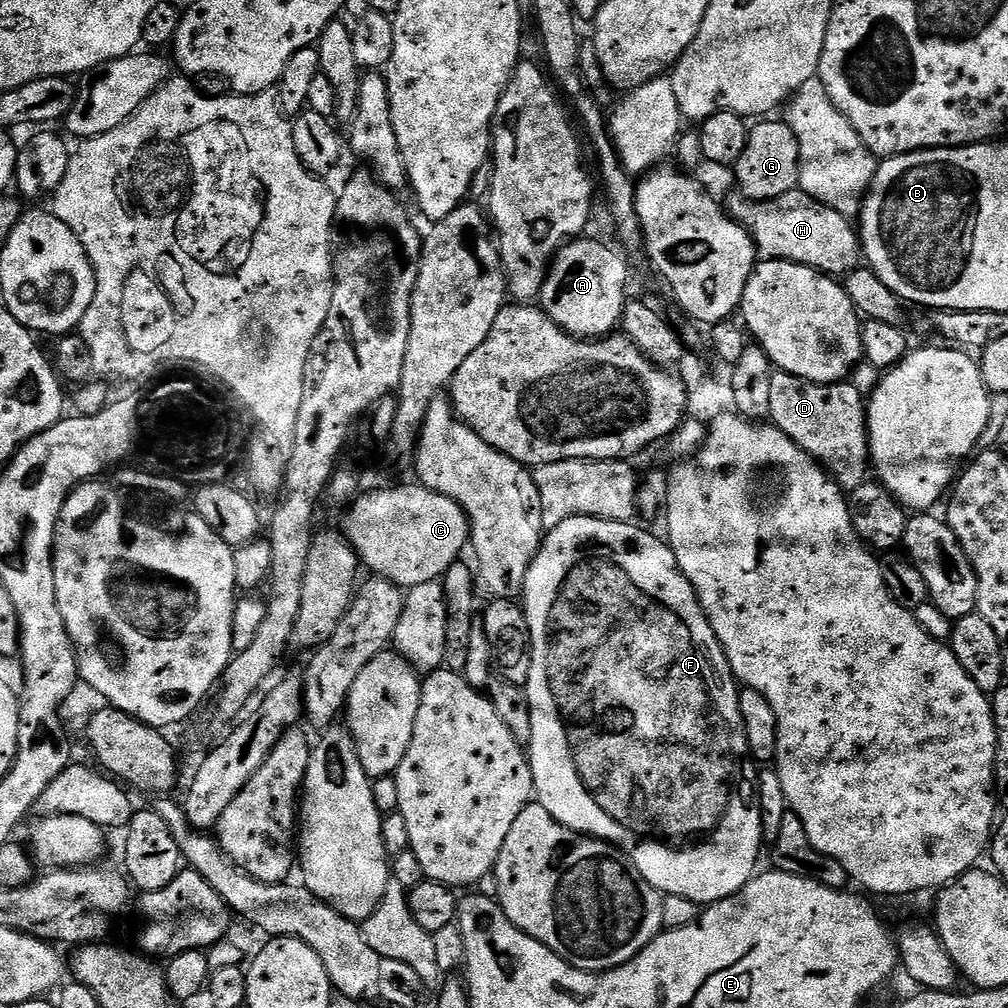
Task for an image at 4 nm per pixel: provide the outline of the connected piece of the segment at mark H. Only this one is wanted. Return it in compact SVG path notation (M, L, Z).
M805 192L782 194L776 200L745 200L733 194L726 200L726 211L752 236L761 257L788 260L791 264L804 264L816 272L833 278L847 277L862 264L862 241L849 217L838 214L825 204L819 204Z

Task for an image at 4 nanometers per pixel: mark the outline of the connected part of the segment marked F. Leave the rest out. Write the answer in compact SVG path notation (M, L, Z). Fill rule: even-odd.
M589 516L570 518L545 535L526 574L522 607L532 639L532 661L526 685L532 733L526 751L528 763L532 766L532 787L535 799L558 823L585 836L616 845L639 870L642 878L664 896L681 896L690 898L695 904L711 906L743 893L757 875L760 843L766 840L757 784L758 768L748 755L737 678L732 673L724 647L718 642L708 616L702 610L694 586L682 574L667 543L636 526L632 522L623 524Z

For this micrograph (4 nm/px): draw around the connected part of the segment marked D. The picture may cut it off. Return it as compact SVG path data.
M773 371L770 378L770 414L768 420L786 438L790 438L802 451L810 454L821 468L840 485L845 493L852 493L870 476L870 453L868 451L868 414L866 400L851 382L839 384L815 384L798 378L789 372Z

